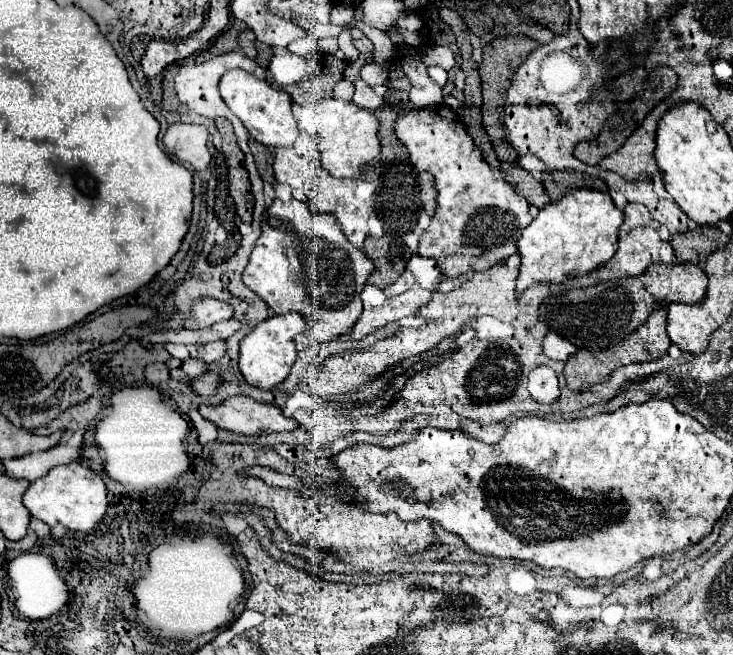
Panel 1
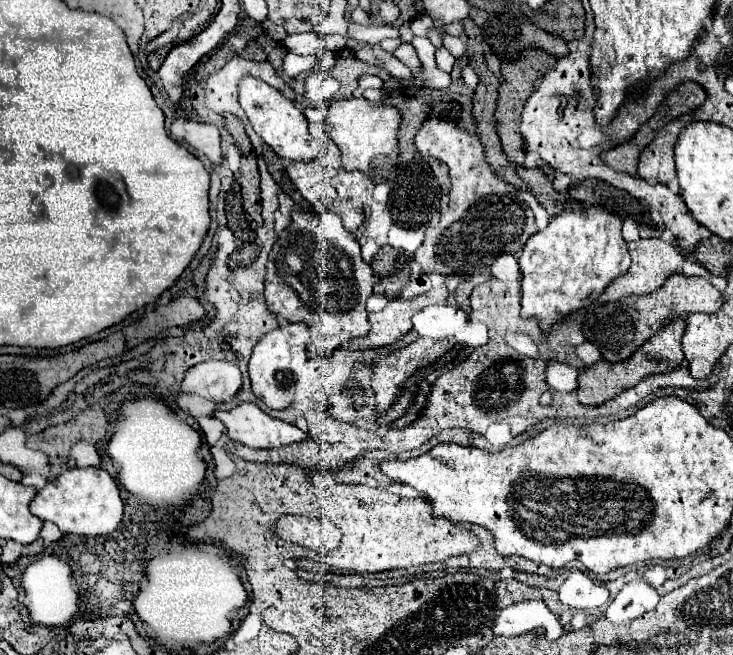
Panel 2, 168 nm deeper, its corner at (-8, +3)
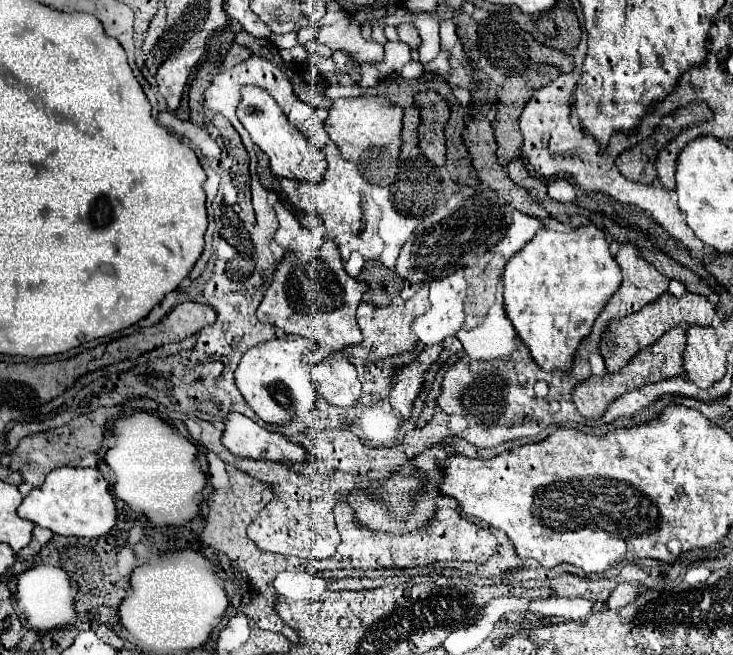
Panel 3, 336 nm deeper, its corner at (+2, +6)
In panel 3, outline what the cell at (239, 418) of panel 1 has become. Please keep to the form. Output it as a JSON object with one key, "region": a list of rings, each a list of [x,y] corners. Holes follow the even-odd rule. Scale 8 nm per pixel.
{"region":[[[240,413],[228,415],[222,443],[234,457],[282,463],[306,461],[306,453],[300,445],[294,445],[280,433],[266,431],[264,427],[260,427],[258,423]]]}

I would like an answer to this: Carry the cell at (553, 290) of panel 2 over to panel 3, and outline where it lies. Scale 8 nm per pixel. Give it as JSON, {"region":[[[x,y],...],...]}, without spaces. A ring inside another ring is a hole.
{"region":[[[594,225],[580,227],[572,233],[542,227],[536,233],[536,237],[508,261],[504,269],[502,277],[504,311],[522,343],[530,349],[530,355],[540,369],[544,371],[558,369],[562,373],[570,373],[576,349],[590,335],[596,317],[600,315],[604,305],[612,299],[612,295],[620,287],[620,281],[622,281],[620,267],[610,255],[610,243],[606,235],[598,227]]]}

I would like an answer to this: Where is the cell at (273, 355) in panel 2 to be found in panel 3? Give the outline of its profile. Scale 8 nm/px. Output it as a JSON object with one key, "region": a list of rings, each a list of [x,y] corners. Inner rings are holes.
{"region":[[[298,335],[272,339],[248,349],[236,369],[236,385],[256,415],[270,425],[286,425],[294,419],[296,403],[314,403],[318,391],[304,367],[304,355],[310,353],[310,341]]]}

